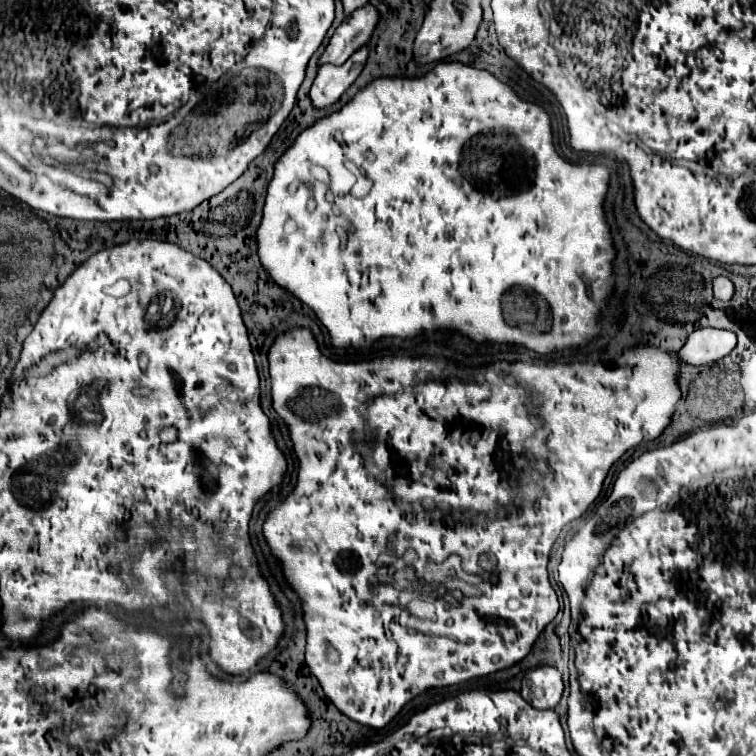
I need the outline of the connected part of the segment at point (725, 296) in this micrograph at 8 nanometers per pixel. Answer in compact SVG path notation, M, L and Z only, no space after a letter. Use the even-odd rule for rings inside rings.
M719 275L719 277L715 277L715 281L713 281L713 293L715 293L717 299L729 303L731 297L733 297L733 293L735 293L735 287L733 287L731 279L727 279L725 275Z

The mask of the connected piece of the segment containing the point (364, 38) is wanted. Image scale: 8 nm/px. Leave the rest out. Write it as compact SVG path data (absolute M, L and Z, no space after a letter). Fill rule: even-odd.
M365 5L363 9L357 9L347 21L343 21L337 27L335 35L331 37L317 65L319 67L325 63L343 65L357 49L361 49L371 39L371 31L375 29L377 19L379 13L373 5Z

